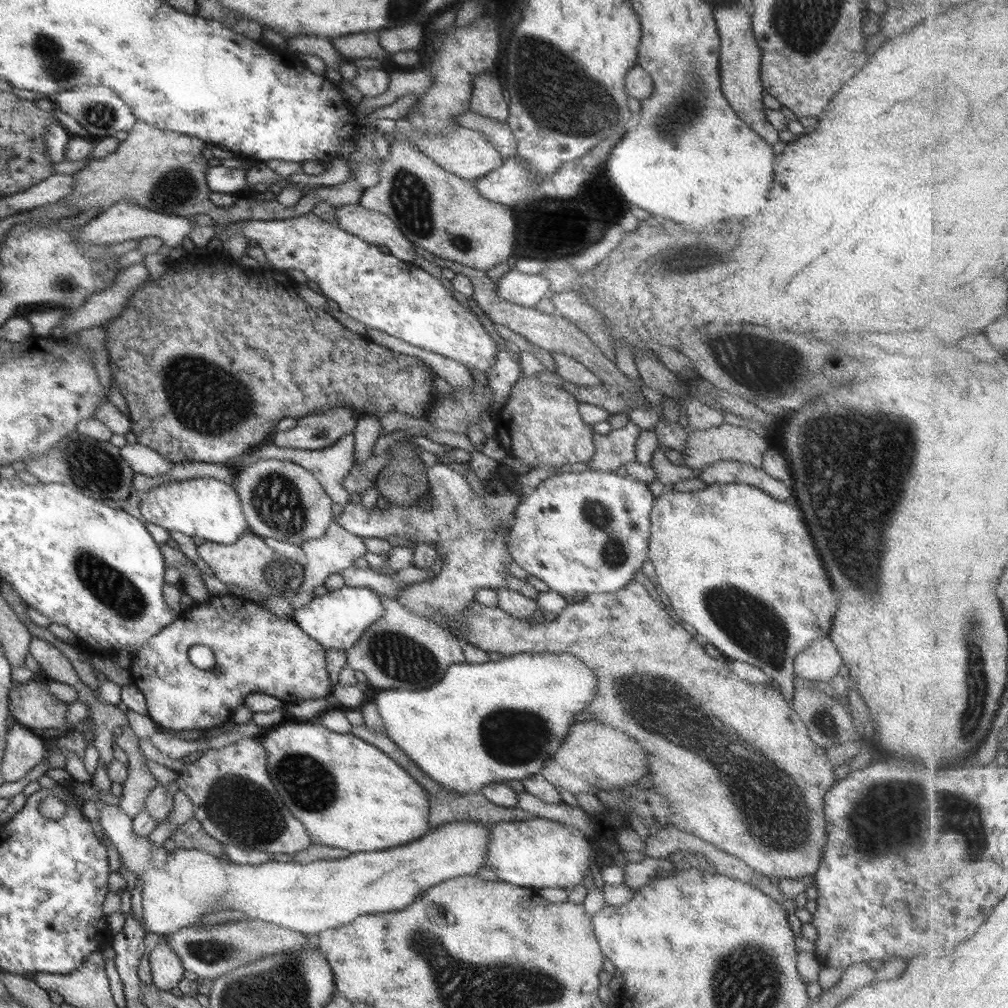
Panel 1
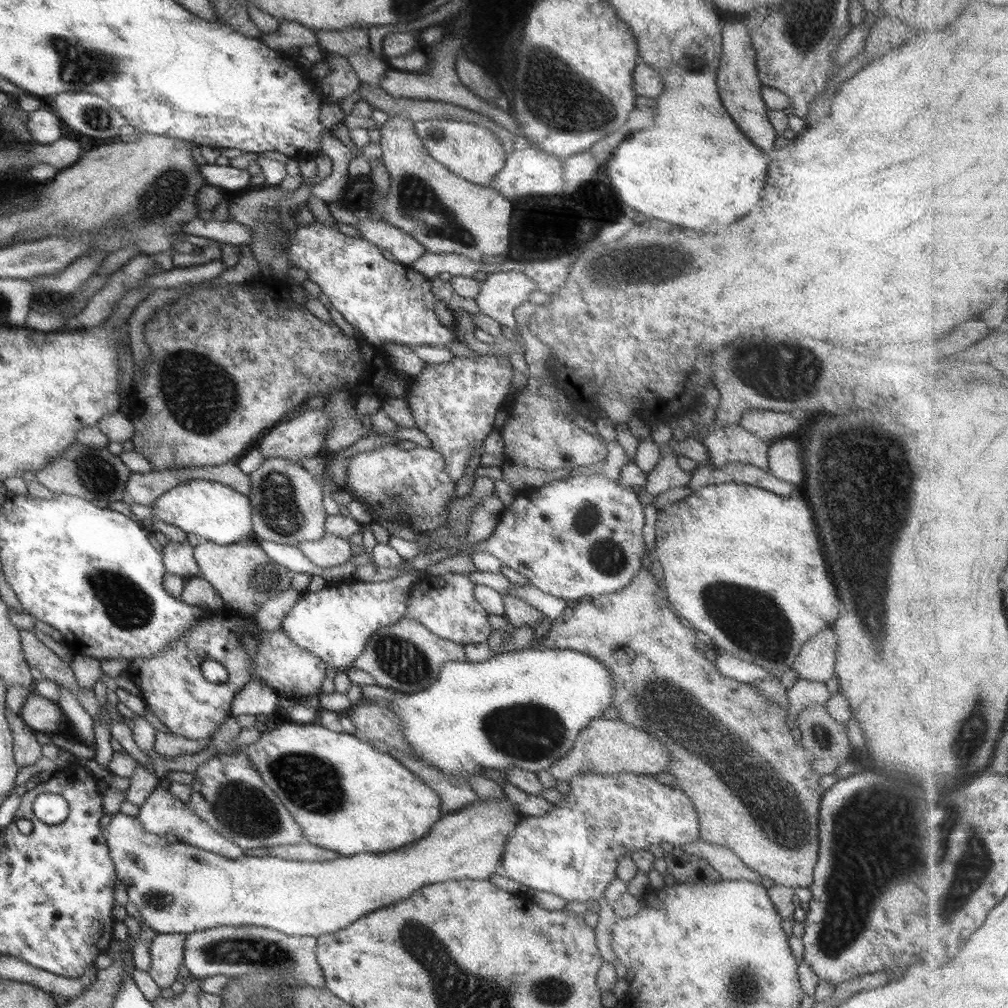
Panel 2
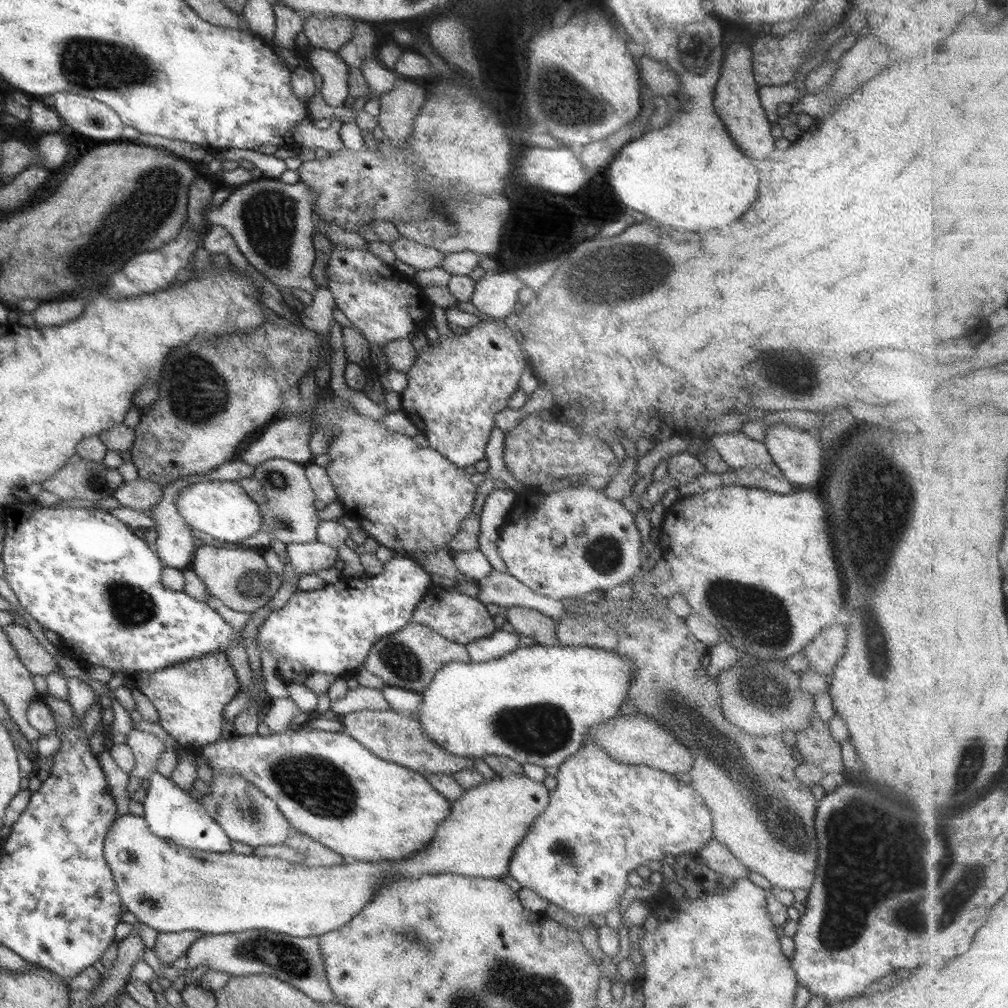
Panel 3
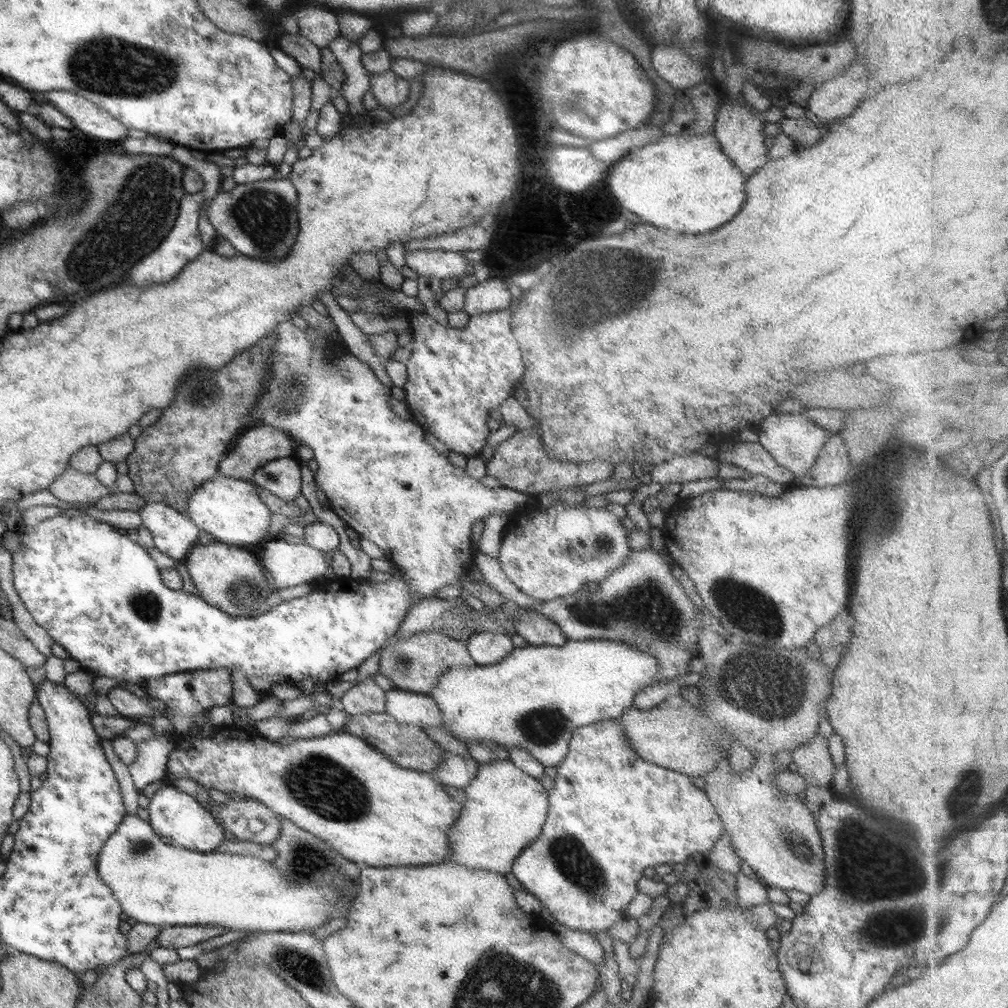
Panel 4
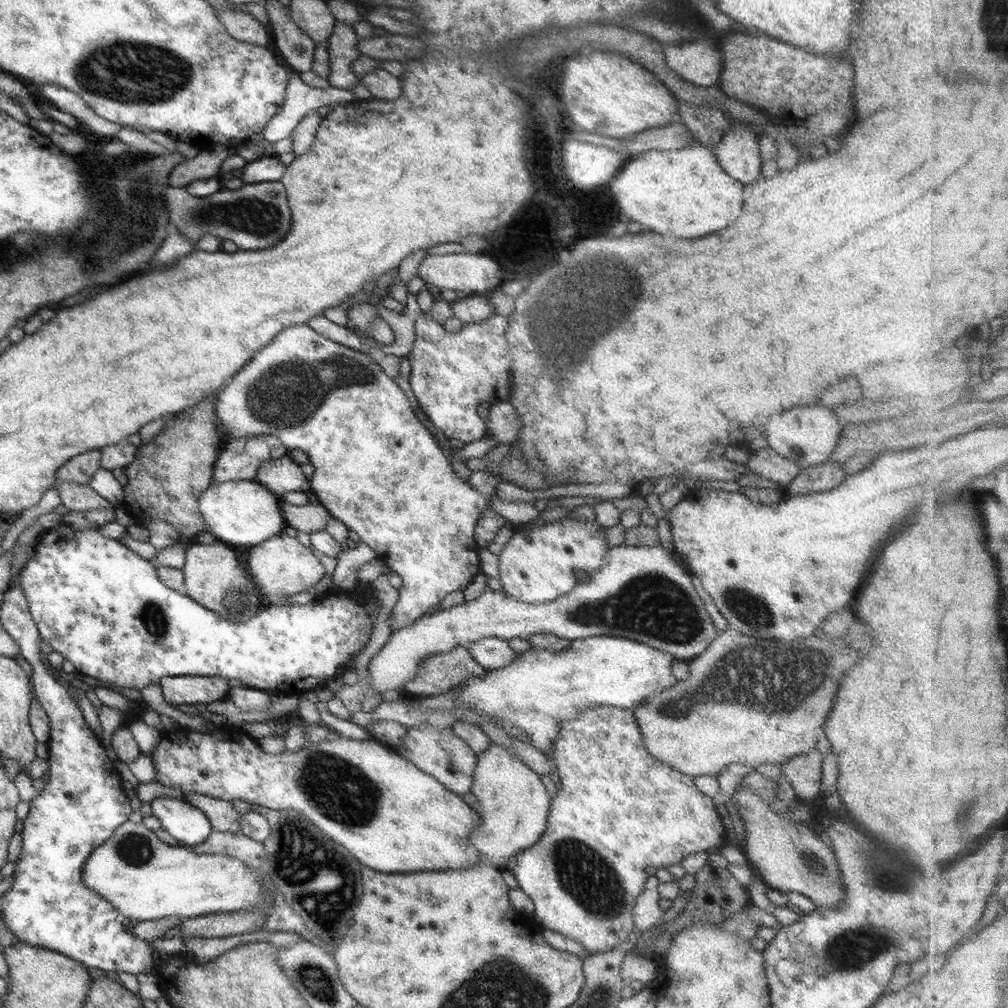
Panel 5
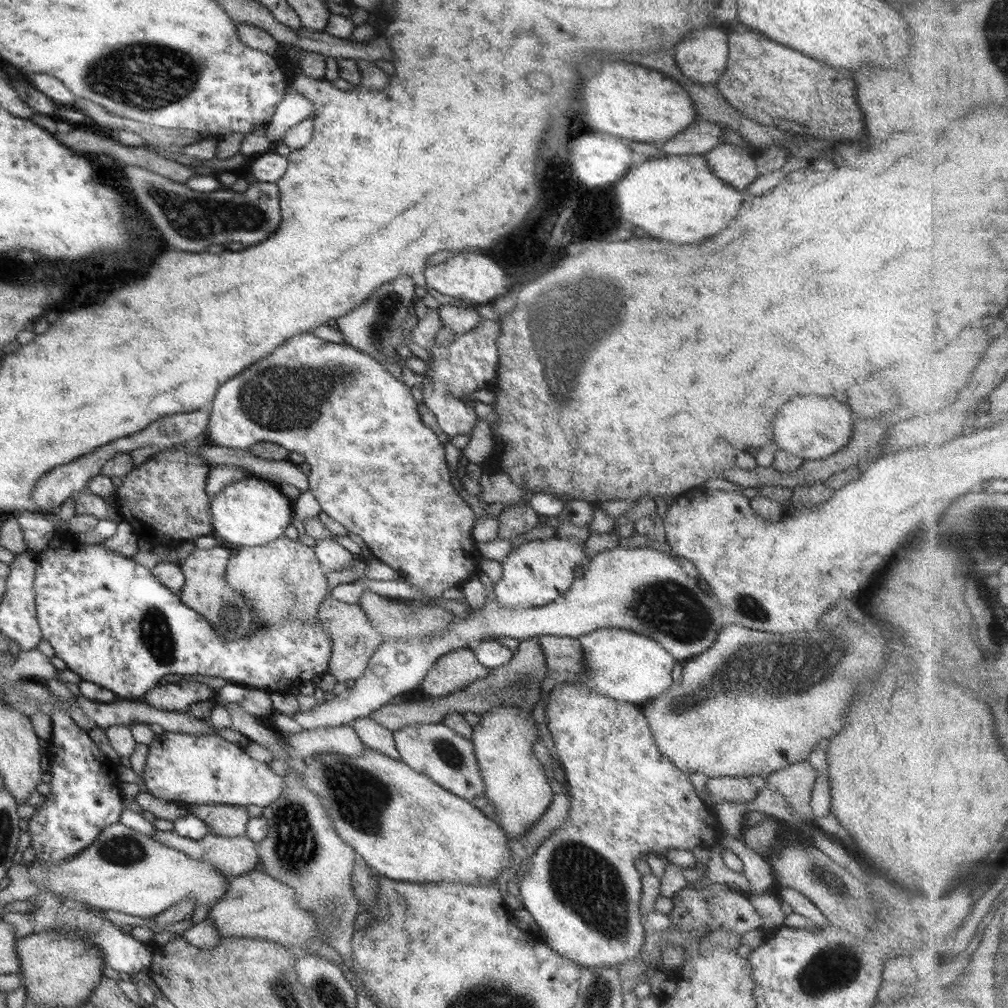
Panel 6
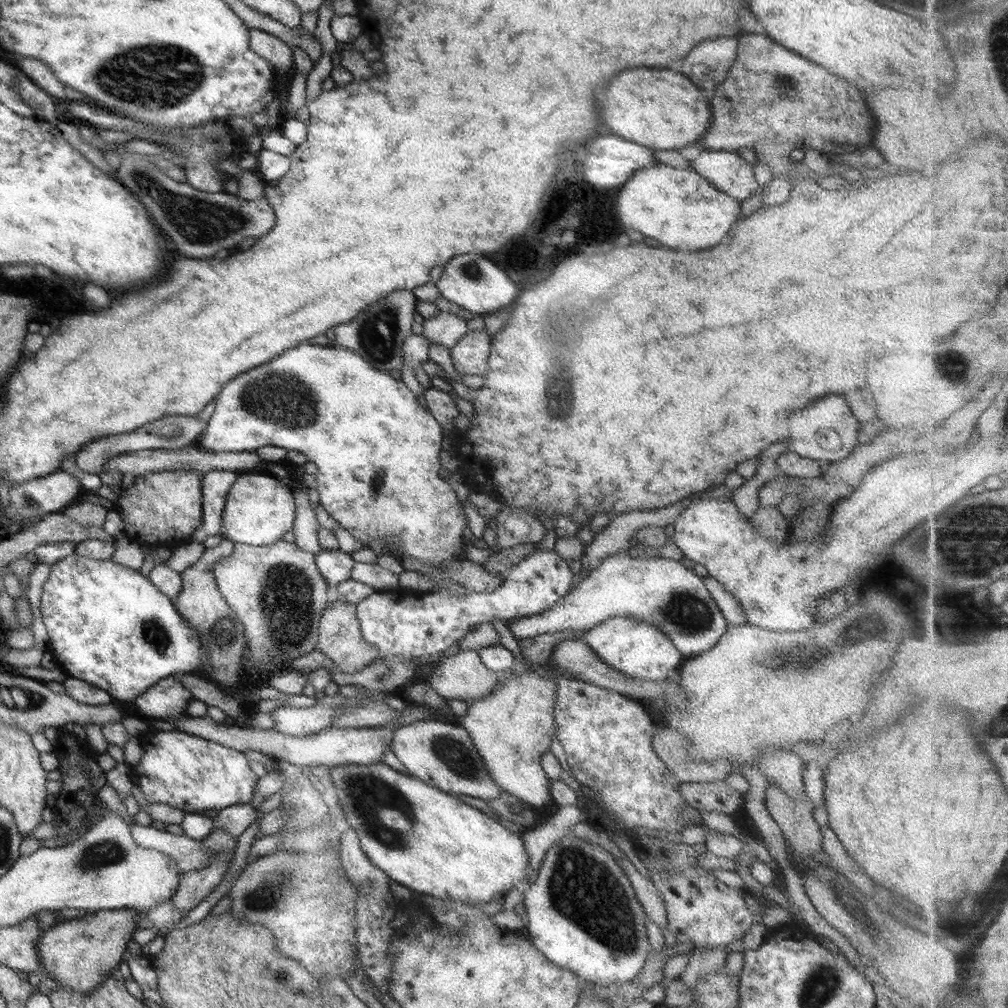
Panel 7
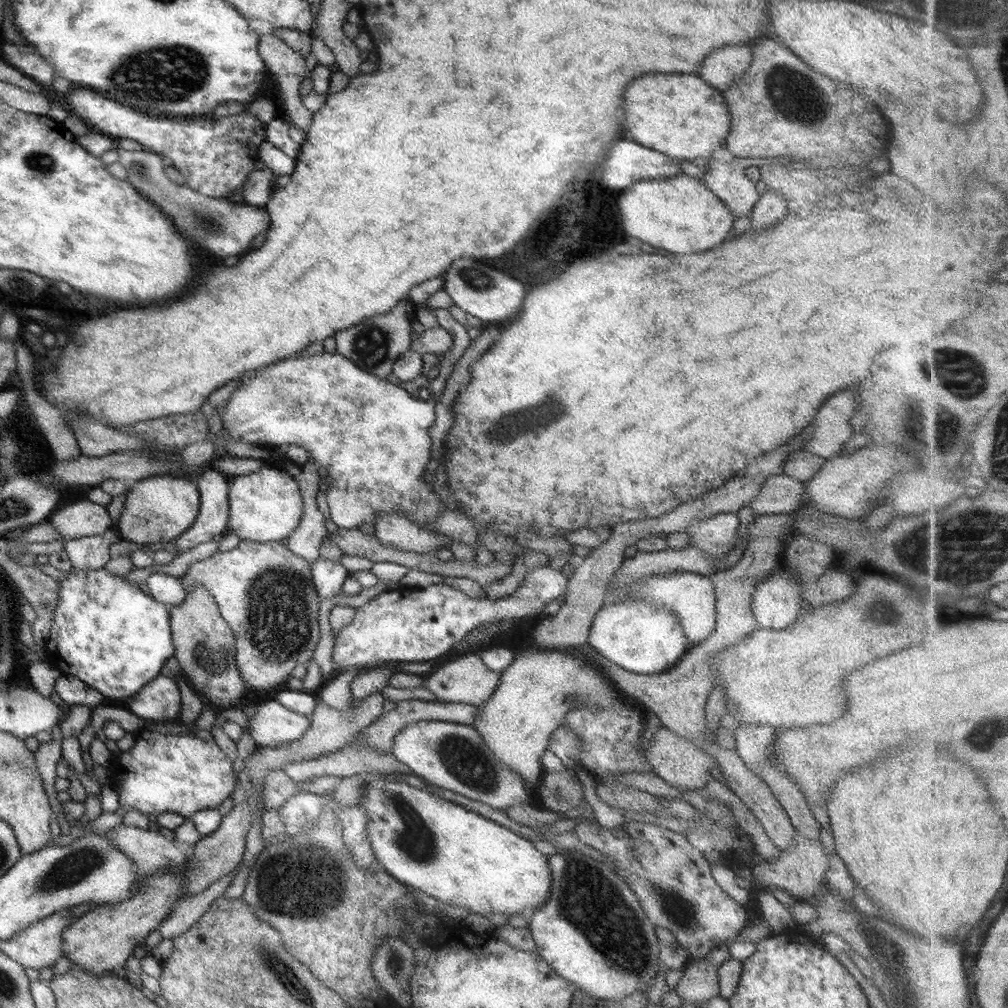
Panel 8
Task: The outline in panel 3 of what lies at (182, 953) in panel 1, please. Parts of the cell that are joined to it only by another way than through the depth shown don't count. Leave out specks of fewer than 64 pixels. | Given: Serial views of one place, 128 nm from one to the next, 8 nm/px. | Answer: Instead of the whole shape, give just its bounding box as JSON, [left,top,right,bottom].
[184,930,338,1004]

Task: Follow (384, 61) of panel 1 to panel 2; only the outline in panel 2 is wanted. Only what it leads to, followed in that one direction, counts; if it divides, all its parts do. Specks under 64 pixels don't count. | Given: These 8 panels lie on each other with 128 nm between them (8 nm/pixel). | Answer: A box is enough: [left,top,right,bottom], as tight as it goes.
[314,27,369,56]

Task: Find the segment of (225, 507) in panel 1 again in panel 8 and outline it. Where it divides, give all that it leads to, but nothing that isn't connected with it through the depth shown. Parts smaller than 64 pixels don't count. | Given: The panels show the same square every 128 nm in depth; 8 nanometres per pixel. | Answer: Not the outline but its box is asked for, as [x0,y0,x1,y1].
[228,465,302,542]

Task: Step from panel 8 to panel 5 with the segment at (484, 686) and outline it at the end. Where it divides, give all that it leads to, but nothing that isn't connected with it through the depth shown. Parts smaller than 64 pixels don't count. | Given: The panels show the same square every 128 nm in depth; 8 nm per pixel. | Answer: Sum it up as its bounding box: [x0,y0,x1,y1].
[402,646,486,697]

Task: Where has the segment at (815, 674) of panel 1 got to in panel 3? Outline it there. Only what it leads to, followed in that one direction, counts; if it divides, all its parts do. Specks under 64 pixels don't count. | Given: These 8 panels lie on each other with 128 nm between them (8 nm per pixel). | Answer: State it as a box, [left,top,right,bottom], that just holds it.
[803,621,847,675]

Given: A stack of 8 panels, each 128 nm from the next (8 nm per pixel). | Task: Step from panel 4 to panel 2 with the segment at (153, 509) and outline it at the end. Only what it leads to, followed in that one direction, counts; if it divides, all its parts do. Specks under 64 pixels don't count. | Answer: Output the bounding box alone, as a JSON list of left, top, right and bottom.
[161,541,199,580]

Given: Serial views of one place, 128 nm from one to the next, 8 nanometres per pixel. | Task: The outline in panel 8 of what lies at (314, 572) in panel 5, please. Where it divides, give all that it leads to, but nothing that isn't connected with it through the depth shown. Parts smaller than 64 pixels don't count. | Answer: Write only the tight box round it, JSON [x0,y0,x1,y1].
[178,540,319,690]

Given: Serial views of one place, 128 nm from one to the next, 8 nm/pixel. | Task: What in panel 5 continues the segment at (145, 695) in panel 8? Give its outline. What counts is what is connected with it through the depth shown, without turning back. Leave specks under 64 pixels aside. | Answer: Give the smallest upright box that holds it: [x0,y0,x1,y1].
[158,676,229,707]

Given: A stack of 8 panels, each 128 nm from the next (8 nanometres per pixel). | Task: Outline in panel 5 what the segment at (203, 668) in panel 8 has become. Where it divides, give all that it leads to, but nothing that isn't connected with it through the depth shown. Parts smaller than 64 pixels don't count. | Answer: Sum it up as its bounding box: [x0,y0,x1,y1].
[182,541,263,623]

